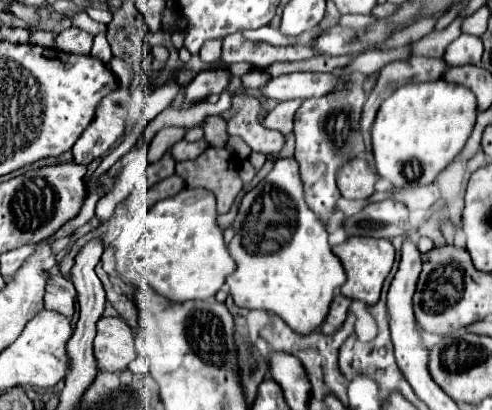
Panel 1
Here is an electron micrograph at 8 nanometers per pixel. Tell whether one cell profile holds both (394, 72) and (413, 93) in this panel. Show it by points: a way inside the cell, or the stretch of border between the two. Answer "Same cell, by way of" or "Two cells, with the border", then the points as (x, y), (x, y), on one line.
Two cells, with the border (371, 154), (372, 141), (370, 130), (383, 101), (388, 99), (403, 85), (438, 81), (440, 78), (443, 78)

